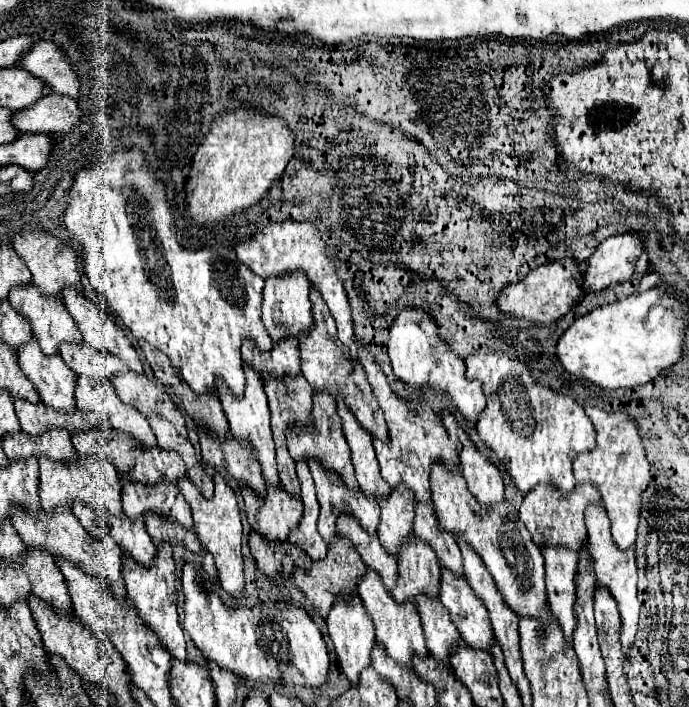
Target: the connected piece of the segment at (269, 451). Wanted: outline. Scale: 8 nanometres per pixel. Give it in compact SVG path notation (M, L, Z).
M242 363L244 367L244 375L246 375L246 387L244 387L244 395L242 397L236 397L228 385L220 379L216 381L216 389L218 389L218 397L220 397L220 403L222 403L222 409L228 417L228 423L230 423L230 433L236 437L236 439L242 439L246 443L250 443L254 447L254 451L258 453L260 457L260 465L262 465L262 473L264 473L264 479L268 481L276 481L278 479L278 469L276 469L276 447L274 447L274 441L272 441L272 431L270 431L270 411L268 411L268 401L266 401L266 393L264 393L264 387L262 387L262 379L260 375L246 363Z

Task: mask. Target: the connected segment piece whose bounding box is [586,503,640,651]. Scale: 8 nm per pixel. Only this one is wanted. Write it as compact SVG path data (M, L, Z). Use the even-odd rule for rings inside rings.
M592 503L586 509L586 529L588 529L588 553L594 559L594 569L596 569L596 581L604 583L612 597L618 603L620 615L622 615L622 647L624 651L628 651L634 643L634 635L638 631L638 613L640 613L640 601L636 597L636 553L634 547L622 551L618 549L618 545L612 539L610 533L610 517L604 509L604 505L600 503Z

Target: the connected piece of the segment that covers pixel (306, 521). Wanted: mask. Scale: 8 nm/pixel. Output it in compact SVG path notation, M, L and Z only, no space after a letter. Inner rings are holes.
M304 459L296 461L296 473L300 479L300 495L304 501L304 513L300 523L296 525L296 529L292 529L292 533L288 535L288 541L292 545L302 547L312 559L320 559L326 553L326 543L320 537L318 529L316 529L316 521L318 521L318 499L316 499L316 491L314 491L314 481L308 469L308 463Z

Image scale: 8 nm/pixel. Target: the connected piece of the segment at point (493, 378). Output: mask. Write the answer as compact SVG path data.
M490 349L476 351L464 359L466 377L482 381L484 395L488 399L478 417L476 429L480 439L502 461L522 495L542 481L550 481L562 495L568 495L576 485L572 461L578 453L592 451L596 447L596 431L582 405L578 405L572 397L538 383L522 357L528 355Z

